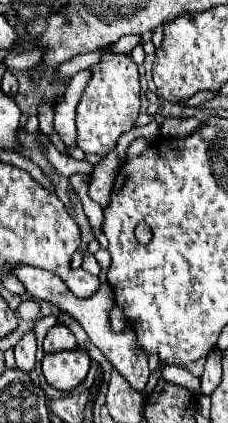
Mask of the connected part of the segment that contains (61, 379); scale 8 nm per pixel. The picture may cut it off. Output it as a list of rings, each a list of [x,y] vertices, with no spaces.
[[[85,349],[49,353],[41,361],[47,383],[59,391],[73,391],[87,377],[91,357]]]

